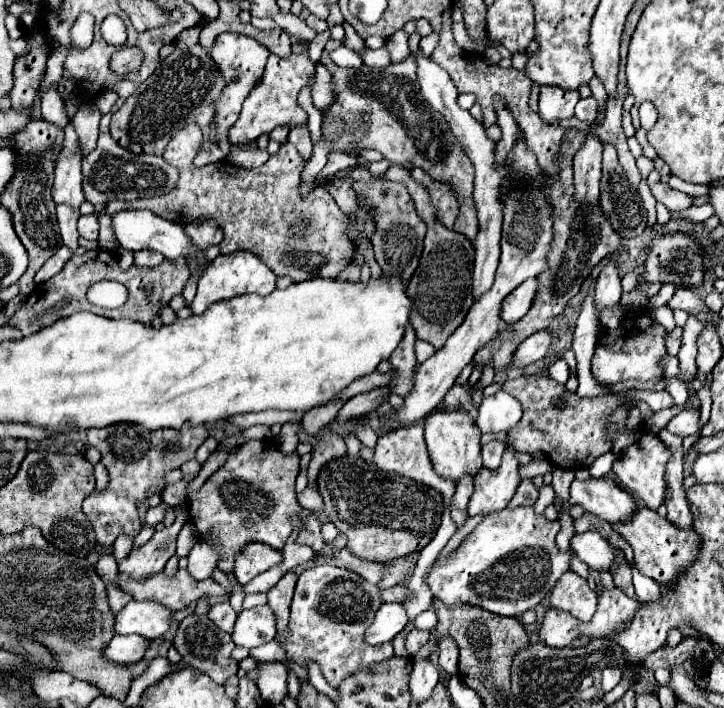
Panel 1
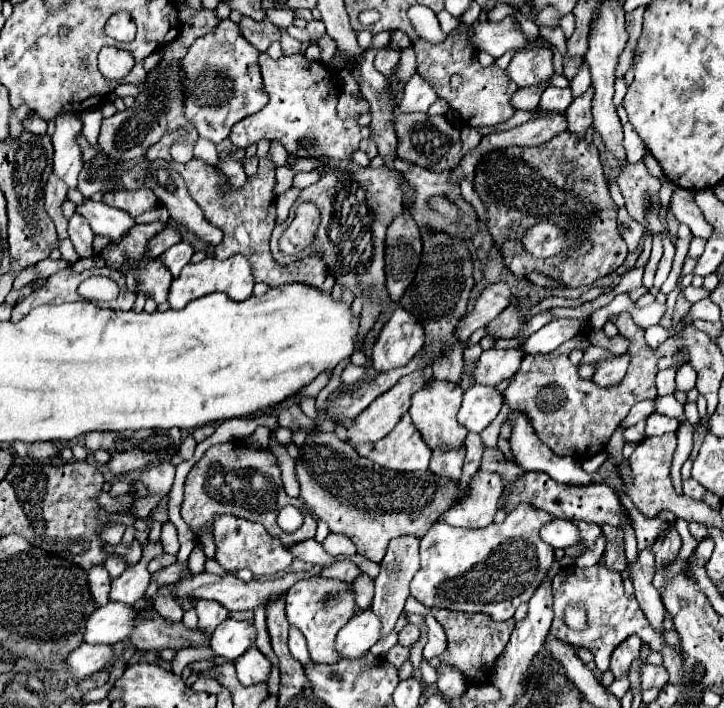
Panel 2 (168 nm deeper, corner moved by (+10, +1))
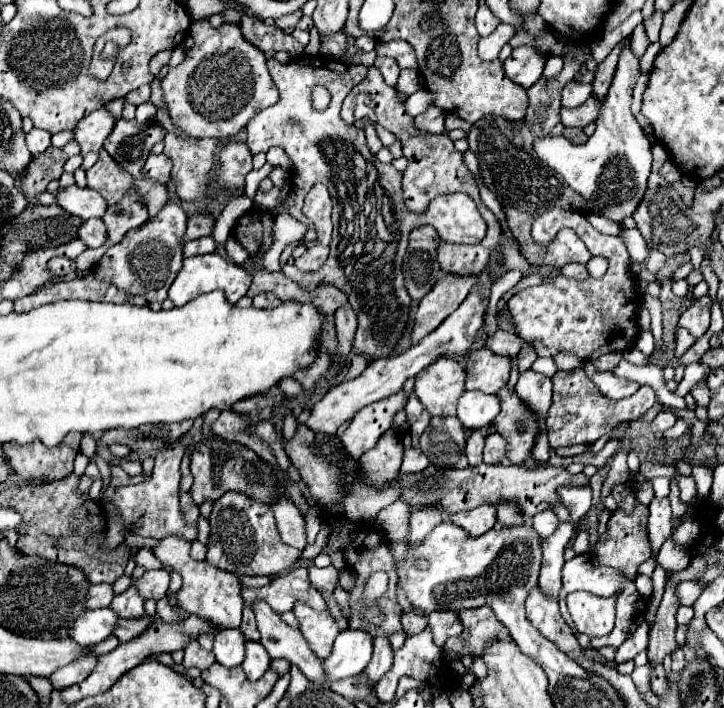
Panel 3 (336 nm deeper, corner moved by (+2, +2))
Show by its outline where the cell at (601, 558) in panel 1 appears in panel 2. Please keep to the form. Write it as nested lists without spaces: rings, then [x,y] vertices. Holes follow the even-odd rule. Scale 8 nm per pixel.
[[[552,519],[540,529],[540,539],[554,549],[564,549],[578,545],[580,533],[568,519]]]

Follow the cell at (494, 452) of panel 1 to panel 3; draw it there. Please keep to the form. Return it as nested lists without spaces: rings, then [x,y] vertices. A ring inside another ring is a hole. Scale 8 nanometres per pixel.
[[[474,430],[466,444],[466,458],[468,458],[470,466],[482,464],[482,448],[484,448],[484,436],[478,430]]]

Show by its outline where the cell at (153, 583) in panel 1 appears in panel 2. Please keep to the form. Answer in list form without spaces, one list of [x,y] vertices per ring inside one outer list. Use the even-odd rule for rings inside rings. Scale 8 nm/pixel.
[[[314,565],[312,569],[308,571],[298,571],[298,573],[284,573],[280,579],[274,579],[274,581],[250,581],[250,583],[244,583],[242,579],[238,579],[236,575],[212,575],[212,573],[200,573],[200,575],[192,575],[190,579],[184,579],[180,581],[178,585],[178,597],[188,597],[188,595],[194,595],[198,599],[212,599],[212,601],[218,601],[222,603],[228,611],[248,611],[248,609],[256,609],[256,607],[266,607],[270,601],[278,599],[278,597],[284,597],[284,593],[296,583],[296,581],[302,581],[302,579],[310,579],[310,577],[316,577],[324,567],[322,565]]]

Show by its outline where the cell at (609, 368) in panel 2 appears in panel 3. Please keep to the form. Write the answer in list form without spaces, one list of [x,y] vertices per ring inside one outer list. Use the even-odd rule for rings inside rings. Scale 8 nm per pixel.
[[[590,362],[584,364],[584,370],[588,372],[588,378],[600,388],[600,392],[612,400],[632,396],[640,386],[634,380],[620,378],[614,372],[598,372]]]

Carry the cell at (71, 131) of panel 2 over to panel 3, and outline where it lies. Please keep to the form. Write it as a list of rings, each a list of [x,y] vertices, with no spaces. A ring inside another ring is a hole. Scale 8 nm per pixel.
[[[102,108],[94,110],[92,114],[84,116],[76,128],[72,130],[74,132],[74,142],[80,144],[80,156],[84,158],[82,162],[82,170],[88,170],[92,168],[92,164],[96,164],[98,160],[98,150],[102,148],[104,140],[108,138],[108,134],[112,132],[114,128],[114,118],[110,112]]]

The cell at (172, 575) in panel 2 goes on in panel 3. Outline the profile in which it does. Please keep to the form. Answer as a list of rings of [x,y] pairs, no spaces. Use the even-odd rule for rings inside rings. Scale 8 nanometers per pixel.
[[[148,570],[142,578],[132,580],[132,584],[138,588],[138,592],[144,598],[160,600],[166,596],[168,584],[170,584],[170,572],[166,570]]]

